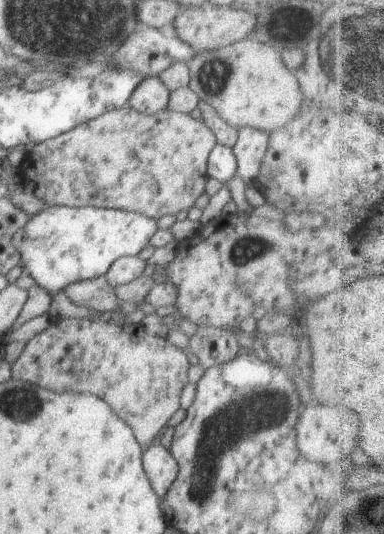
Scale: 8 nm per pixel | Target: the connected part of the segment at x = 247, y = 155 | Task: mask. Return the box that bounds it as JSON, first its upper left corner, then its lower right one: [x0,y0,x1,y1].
[234,129,268,186]

